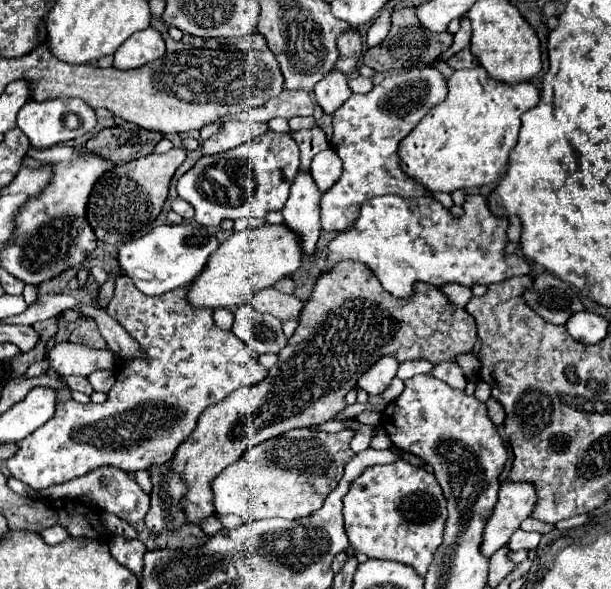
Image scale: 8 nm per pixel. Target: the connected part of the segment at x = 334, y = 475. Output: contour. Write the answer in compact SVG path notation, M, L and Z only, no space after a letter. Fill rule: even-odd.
M292 429L280 437L254 445L252 449L244 451L244 455L240 455L236 463L228 465L212 481L216 513L240 515L244 521L254 521L254 519L266 519L266 517L296 519L296 517L304 517L318 511L326 495L340 483L344 475L344 467L348 465L352 455L356 455L350 449L350 439L352 439L352 431L326 433L326 431L314 431L314 429Z

